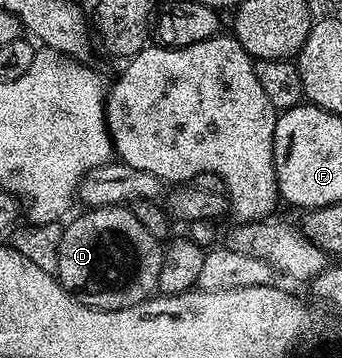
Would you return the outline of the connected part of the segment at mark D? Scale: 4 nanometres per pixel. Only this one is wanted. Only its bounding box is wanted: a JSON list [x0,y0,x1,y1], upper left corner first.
[58,205,163,310]

